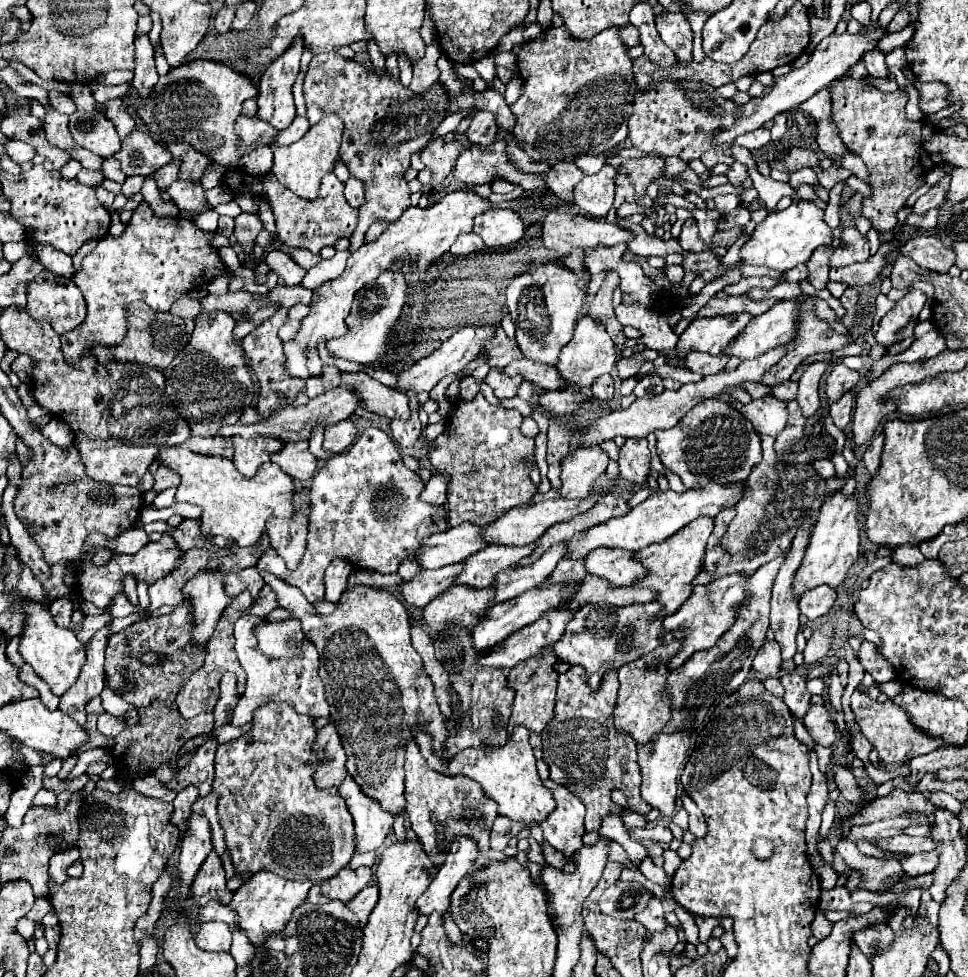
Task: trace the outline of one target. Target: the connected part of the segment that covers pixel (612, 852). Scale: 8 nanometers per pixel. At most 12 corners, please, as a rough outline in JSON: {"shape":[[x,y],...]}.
{"shape":[[608,839],[609,861],[620,862],[633,871],[633,865],[626,851],[619,843]]}

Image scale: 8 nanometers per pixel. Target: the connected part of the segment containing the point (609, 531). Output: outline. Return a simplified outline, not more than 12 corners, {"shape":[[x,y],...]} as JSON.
{"shape":[[746,482],[656,492],[628,514],[570,540],[570,558],[598,546],[642,550],[700,516],[718,516]]}

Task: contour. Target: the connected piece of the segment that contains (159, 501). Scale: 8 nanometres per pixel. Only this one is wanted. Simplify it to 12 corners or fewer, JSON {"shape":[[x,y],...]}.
{"shape":[[176,488],[160,492],[154,499],[157,508],[171,506],[175,501]]}

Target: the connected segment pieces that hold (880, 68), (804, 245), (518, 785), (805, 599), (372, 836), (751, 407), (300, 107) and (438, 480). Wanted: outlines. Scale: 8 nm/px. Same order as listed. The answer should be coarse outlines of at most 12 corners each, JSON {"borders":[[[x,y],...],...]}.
{"borders":[[[878,48],[862,56],[870,76],[886,78],[888,68],[884,64],[886,54]],[[824,210],[768,214],[740,258],[786,272],[832,244]],[[414,726],[430,768],[476,780],[512,820],[540,822],[554,810],[536,772],[526,726],[502,746],[438,758]],[[830,586],[806,590],[800,612],[816,620],[832,608],[836,590]],[[352,776],[338,792],[354,818],[358,850],[382,846],[394,816]],[[752,400],[742,414],[756,432],[776,436],[786,426],[784,402]],[[300,71],[292,88],[296,113],[306,117],[302,88],[305,75]],[[434,474],[424,486],[420,500],[428,504],[446,502],[446,482]]]}

